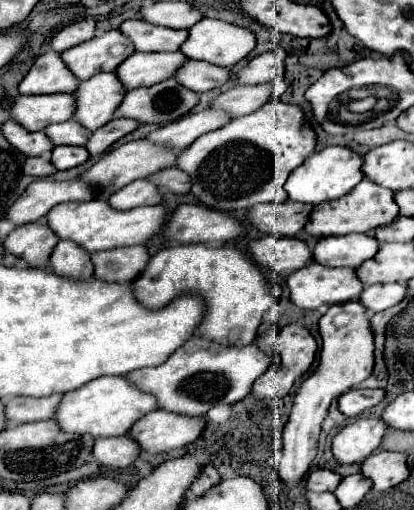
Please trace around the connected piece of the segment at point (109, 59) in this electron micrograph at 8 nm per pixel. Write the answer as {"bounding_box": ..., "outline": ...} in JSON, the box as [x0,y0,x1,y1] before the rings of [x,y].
{"bounding_box":[59,30,135,80],"outline":[[[109,30],[99,38],[91,38],[81,46],[61,52],[59,56],[79,80],[89,80],[97,72],[113,72],[133,52],[135,48],[129,38],[119,30]]]}

